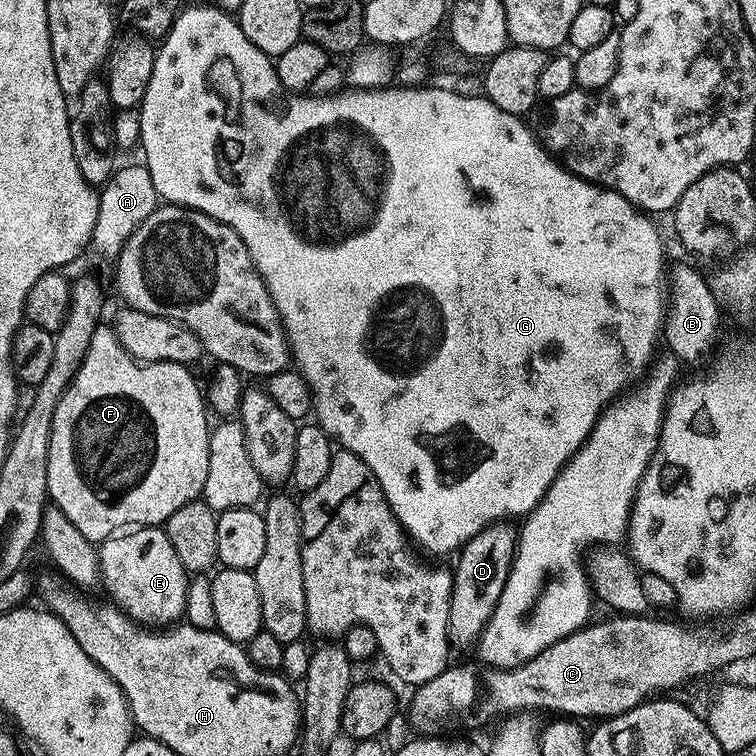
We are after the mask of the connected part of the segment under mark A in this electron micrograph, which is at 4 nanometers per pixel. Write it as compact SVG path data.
M144 164L121 165L114 171L111 179L103 185L99 198L98 218L88 248L98 259L114 262L124 249L125 242L158 207L160 199L154 190L153 179L150 178L147 165Z

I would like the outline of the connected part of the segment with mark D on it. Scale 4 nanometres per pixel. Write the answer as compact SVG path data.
M497 522L492 525L489 525L487 528L484 528L483 531L478 533L474 538L467 540L464 544L463 548L460 549L458 555L455 557L456 560L456 568L454 567L454 571L452 572L452 597L450 598L450 618L448 619L448 643L451 645L453 649L456 648L468 648L477 643L480 637L484 633L484 628L490 622L490 618L494 614L494 610L498 606L498 598L502 594L502 590L506 586L506 578L508 577L508 571L512 568L512 559L516 556L516 541L518 539L518 532L515 527L508 527L505 523Z

